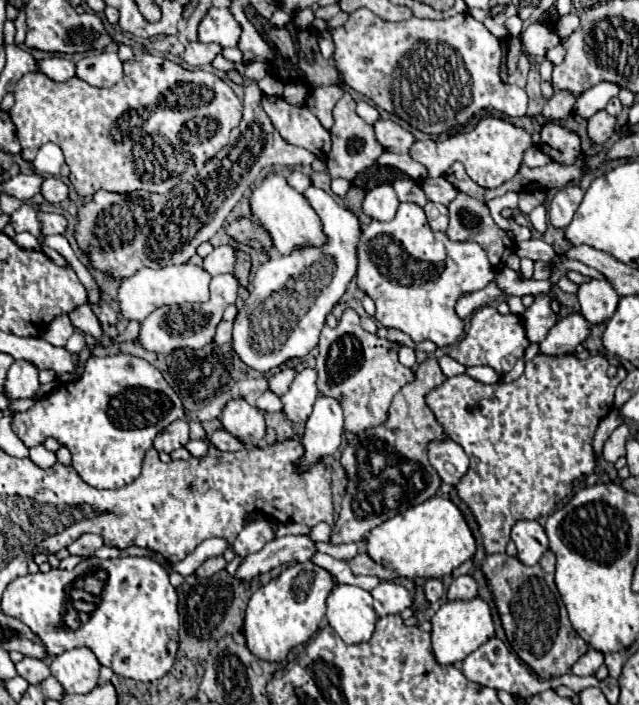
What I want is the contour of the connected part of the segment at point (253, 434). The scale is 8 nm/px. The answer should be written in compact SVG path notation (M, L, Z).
M230 400L222 414L222 426L246 446L260 446L266 436L264 414L246 400Z

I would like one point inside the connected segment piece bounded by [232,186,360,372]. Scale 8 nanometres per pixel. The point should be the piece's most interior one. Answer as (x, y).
(291, 296)

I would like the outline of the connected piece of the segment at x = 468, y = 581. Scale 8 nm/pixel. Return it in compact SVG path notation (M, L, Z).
M458 576L452 580L452 584L448 586L448 600L472 600L476 598L478 588L472 576Z

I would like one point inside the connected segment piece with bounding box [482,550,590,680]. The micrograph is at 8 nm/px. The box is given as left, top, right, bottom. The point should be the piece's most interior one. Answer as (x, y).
(535, 621)

